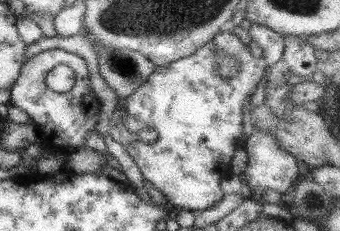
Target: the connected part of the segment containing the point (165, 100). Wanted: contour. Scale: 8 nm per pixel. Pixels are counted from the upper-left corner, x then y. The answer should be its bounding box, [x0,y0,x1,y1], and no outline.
[123,28,266,213]

